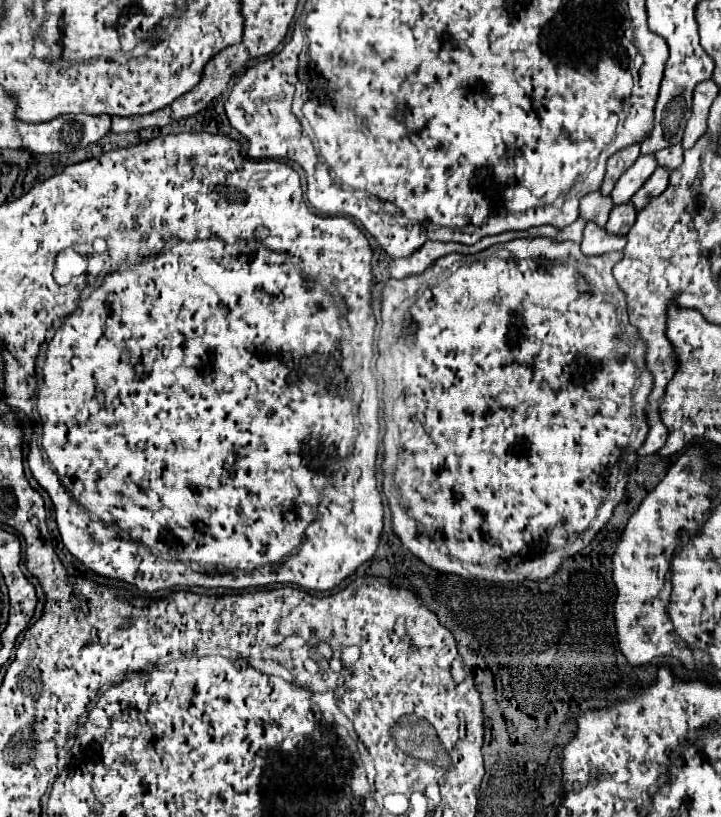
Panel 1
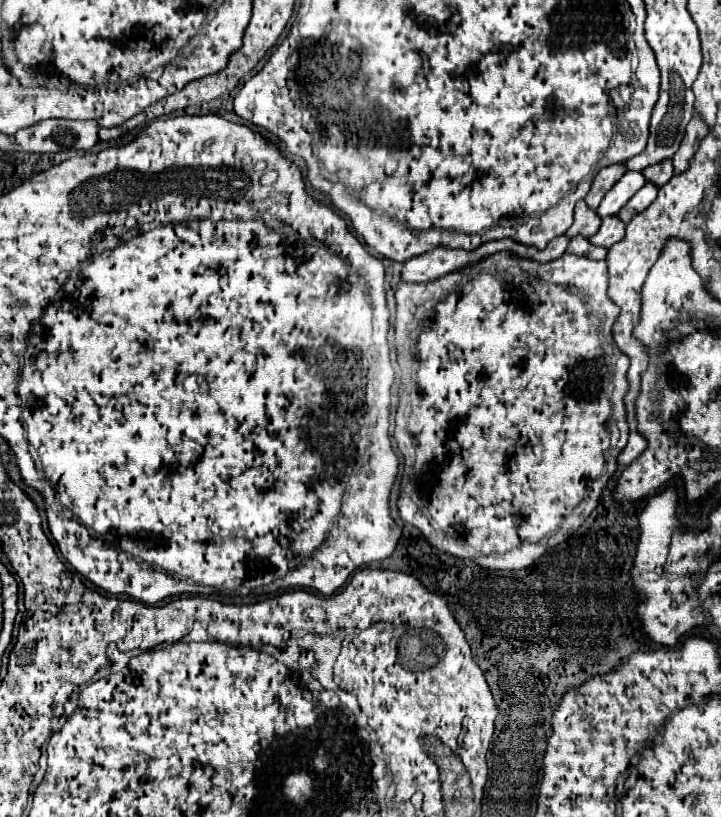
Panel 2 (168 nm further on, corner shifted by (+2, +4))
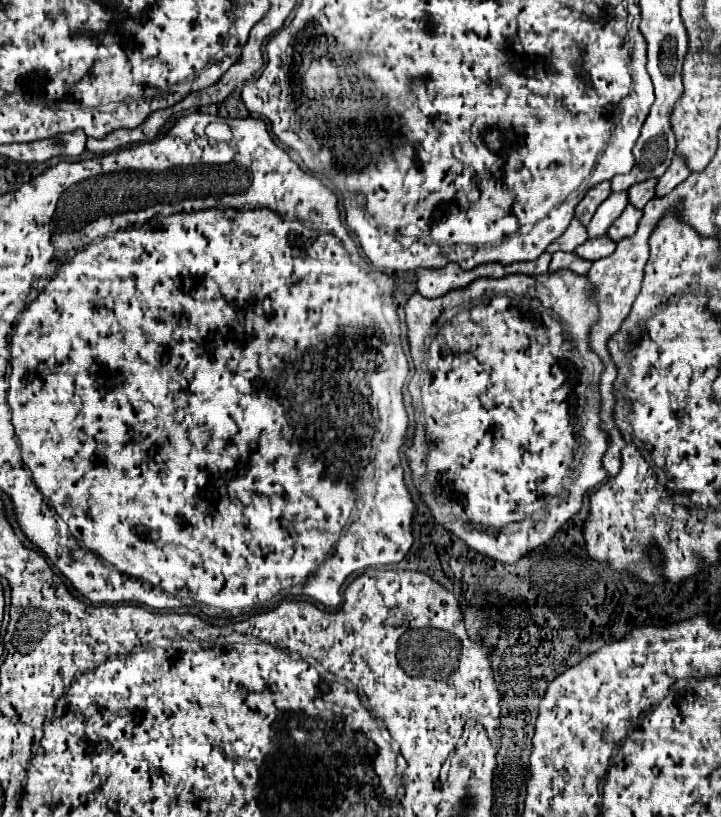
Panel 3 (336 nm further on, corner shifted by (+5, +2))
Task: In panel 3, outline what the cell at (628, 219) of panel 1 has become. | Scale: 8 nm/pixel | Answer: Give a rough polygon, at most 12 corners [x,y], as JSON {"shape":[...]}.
{"shape":[[608,235],[588,239],[576,255],[596,261],[612,255],[616,241]]}

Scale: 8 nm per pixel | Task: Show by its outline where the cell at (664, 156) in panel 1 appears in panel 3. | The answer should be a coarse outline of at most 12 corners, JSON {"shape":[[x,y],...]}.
{"shape":[[646,179],[628,189],[632,205],[642,209],[656,193],[658,179]]}

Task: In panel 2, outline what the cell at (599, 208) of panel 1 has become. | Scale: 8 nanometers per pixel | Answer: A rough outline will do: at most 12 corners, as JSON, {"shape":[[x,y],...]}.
{"shape":[[575,205],[575,221],[567,239],[591,237],[601,225],[599,215],[585,205]]}

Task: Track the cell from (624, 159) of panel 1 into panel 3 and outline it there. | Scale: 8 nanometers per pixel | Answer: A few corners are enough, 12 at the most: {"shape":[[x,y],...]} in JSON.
{"shape":[[610,181],[592,187],[576,207],[576,217],[586,225],[612,193]]}

